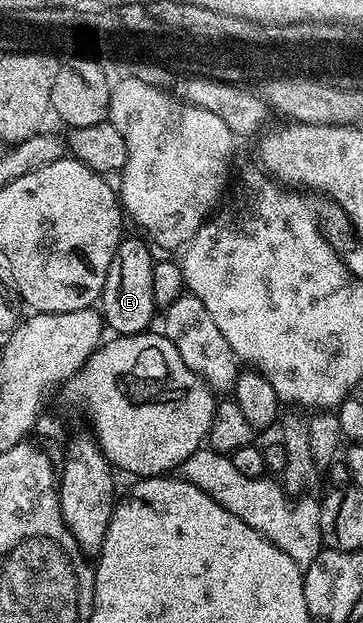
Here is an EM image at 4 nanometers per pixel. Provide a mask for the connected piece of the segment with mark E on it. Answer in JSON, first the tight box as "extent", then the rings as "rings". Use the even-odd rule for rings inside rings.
{"extent":[98,239,158,336],"rings":[[[121,239],[116,251],[116,260],[108,274],[108,280],[104,283],[104,293],[100,295],[98,301],[105,325],[111,331],[113,328],[116,336],[133,336],[139,332],[149,331],[153,327],[152,319],[155,316],[157,319],[158,316],[158,309],[154,302],[156,260],[154,255],[152,256],[153,249],[143,239],[140,240]]]}

